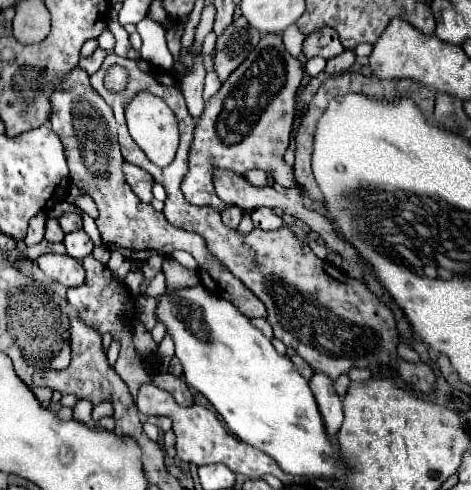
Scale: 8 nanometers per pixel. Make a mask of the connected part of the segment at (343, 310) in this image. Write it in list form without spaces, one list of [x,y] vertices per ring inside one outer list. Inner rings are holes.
[[[109,53],[97,73],[91,75],[93,89],[107,101],[107,105],[113,109],[119,131],[117,141],[121,145],[121,155],[127,163],[133,163],[153,175],[157,183],[161,183],[167,191],[165,199],[165,217],[175,227],[195,231],[203,235],[207,241],[207,247],[221,263],[231,269],[231,273],[241,279],[267,307],[267,321],[273,327],[273,335],[281,339],[287,347],[295,349],[315,371],[327,373],[331,379],[337,379],[341,373],[349,373],[351,367],[367,367],[377,369],[379,365],[391,365],[397,369],[397,373],[403,377],[405,383],[413,385],[419,391],[431,391],[435,383],[433,369],[423,363],[409,363],[397,355],[397,343],[399,343],[399,331],[395,327],[395,317],[387,305],[383,305],[375,293],[369,291],[369,287],[353,277],[347,277],[341,269],[333,267],[331,263],[319,259],[307,243],[301,243],[301,239],[289,231],[289,229],[275,229],[275,231],[263,231],[253,229],[247,235],[241,235],[237,229],[229,229],[221,221],[221,213],[213,207],[199,207],[187,203],[187,199],[181,193],[181,181],[187,175],[187,159],[189,159],[189,147],[193,141],[193,131],[197,121],[189,115],[185,97],[181,93],[179,81],[169,75],[167,69],[159,69],[157,65],[145,61],[145,59],[123,59],[115,53]],[[111,65],[123,65],[129,71],[129,85],[123,93],[109,93],[103,87],[103,75],[105,67]],[[149,91],[157,97],[161,97],[177,115],[179,119],[179,149],[171,165],[157,167],[153,165],[147,155],[139,149],[139,145],[131,139],[127,125],[125,125],[125,101],[131,101],[137,93]]]

